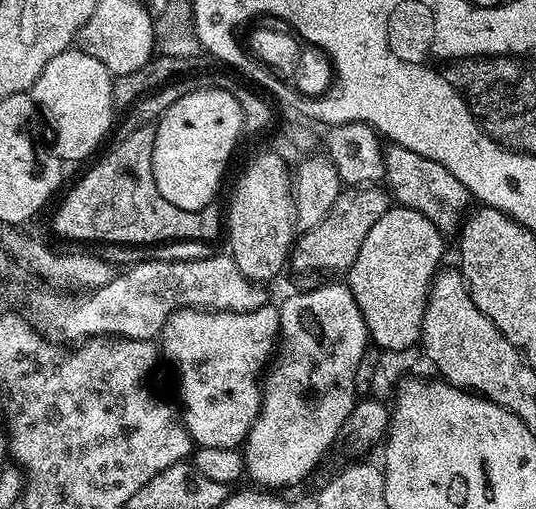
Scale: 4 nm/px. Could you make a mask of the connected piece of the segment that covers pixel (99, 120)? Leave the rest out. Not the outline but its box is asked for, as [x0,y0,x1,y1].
[31,47,115,162]

